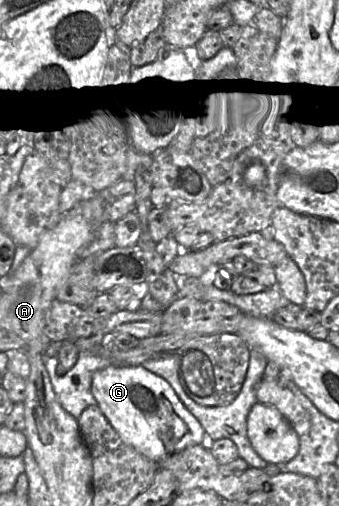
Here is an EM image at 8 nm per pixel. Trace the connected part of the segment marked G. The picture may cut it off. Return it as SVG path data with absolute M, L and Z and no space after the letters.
M109 365L92 376L91 393L124 443L159 463L188 446L200 445L204 429L169 383L140 365Z

